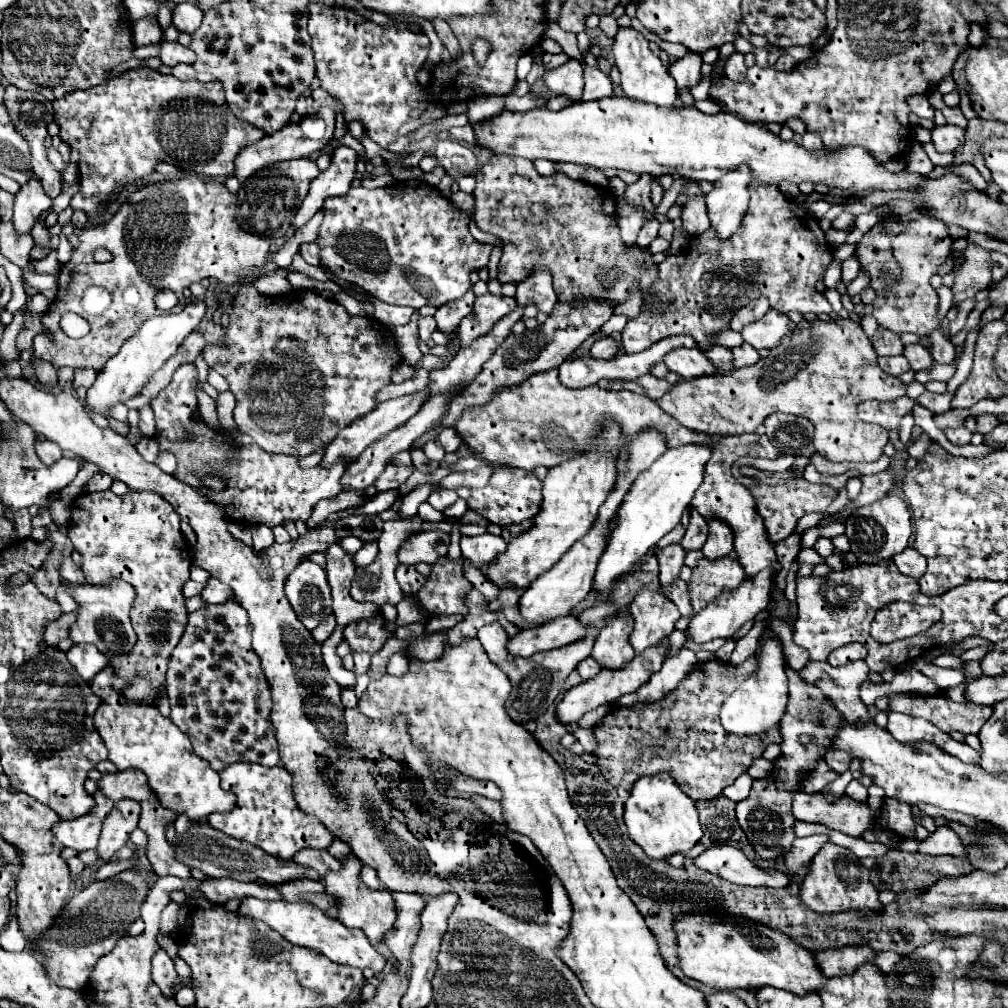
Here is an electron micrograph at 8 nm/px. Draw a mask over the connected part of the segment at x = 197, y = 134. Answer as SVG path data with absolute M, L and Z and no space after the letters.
M147 68L147 72L125 72L119 78L103 82L97 88L69 92L63 98L53 102L53 118L59 122L61 132L59 138L67 140L73 150L81 154L79 160L79 182L81 190L73 196L71 206L87 212L89 220L97 220L97 204L103 200L103 192L115 190L119 184L125 186L129 180L135 180L137 174L155 172L157 162L169 162L183 168L187 174L205 176L211 180L223 180L233 174L237 154L261 140L265 136L263 130L255 128L249 122L237 120L227 106L223 96L221 82L181 82L173 76L161 76L155 70Z

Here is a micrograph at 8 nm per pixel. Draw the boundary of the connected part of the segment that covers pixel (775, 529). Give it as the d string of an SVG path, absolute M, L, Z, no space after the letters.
M798 455L796 461L791 466L791 469L796 474L795 478L791 482L785 482L785 484L763 484L763 482L757 482L749 492L753 494L755 498L755 508L757 508L757 514L763 518L763 524L765 524L765 530L767 530L767 540L771 540L773 544L787 538L799 518L803 514L809 514L809 512L825 512L827 506L835 500L835 488L827 486L827 484L811 484L803 478L803 474L806 466L810 463L810 459L803 455Z

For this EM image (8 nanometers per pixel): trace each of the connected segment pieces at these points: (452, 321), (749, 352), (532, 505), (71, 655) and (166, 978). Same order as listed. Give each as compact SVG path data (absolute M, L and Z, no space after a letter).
M469 288L469 292L467 292L463 298L451 300L451 302L439 306L437 312L435 312L437 328L439 328L441 332L445 332L447 336L451 336L451 332L459 326L459 322L471 312L473 302L475 302L475 294L473 294L473 290Z
M741 344L731 350L733 352L733 368L743 368L759 362L759 354L755 348L749 348L749 344Z
M493 468L493 476L489 478L487 486L481 490L473 490L471 498L467 500L467 506L475 512L479 512L485 520L499 524L499 526L509 526L509 524L519 524L523 520L533 518L539 512L541 506L541 482L535 478L533 472L521 470L521 468Z
M75 644L67 652L67 660L87 682L91 682L97 672L109 666L109 658L103 652L99 652L99 648L93 644Z
M157 950L153 954L153 968L155 968L155 984L165 992L165 996L171 996L171 984L179 982L179 976L165 950Z

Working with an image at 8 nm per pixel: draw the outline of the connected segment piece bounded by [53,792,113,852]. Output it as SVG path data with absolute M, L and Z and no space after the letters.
M95 792L93 798L97 800L97 806L91 814L85 814L77 820L61 820L53 826L53 834L57 836L57 840L63 846L75 848L77 852L85 852L85 850L95 850L97 848L97 840L99 840L99 832L101 832L101 824L105 820L105 816L109 814L109 810L113 808L111 800L105 800L105 796L101 796L101 792Z

